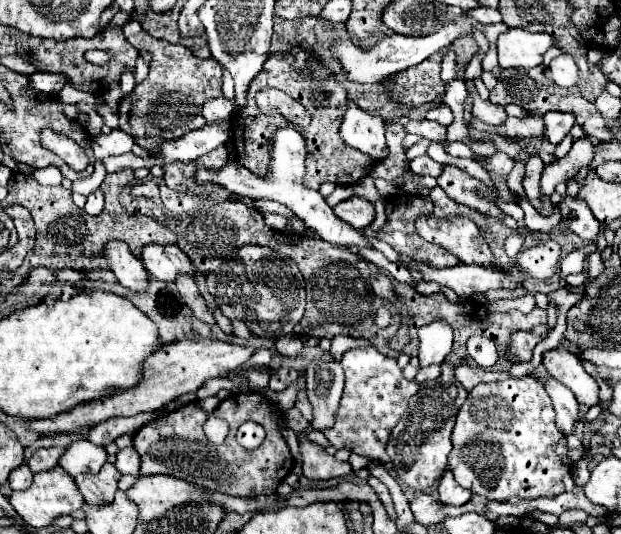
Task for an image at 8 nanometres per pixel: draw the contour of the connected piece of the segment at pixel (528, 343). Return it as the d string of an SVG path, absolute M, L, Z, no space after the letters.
M518 330L512 334L512 344L510 344L510 350L508 350L508 356L512 362L524 362L524 360L530 360L532 358L532 350L534 346L542 340L540 334L532 334L532 332L524 332L524 330Z

